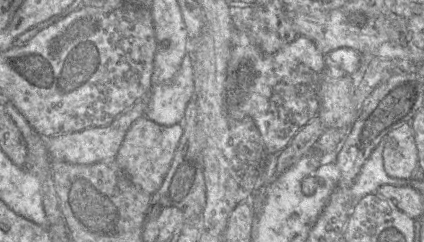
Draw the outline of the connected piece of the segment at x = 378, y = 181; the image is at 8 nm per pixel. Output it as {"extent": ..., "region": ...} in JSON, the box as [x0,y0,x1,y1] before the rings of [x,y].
{"extent":[351,136,407,210],"region":[[[386,136],[372,151],[369,158],[361,168],[351,188],[351,210],[356,202],[367,194],[376,194],[377,189],[385,184],[394,186],[406,186],[407,179],[392,178],[384,169],[383,151],[386,143]]]}

